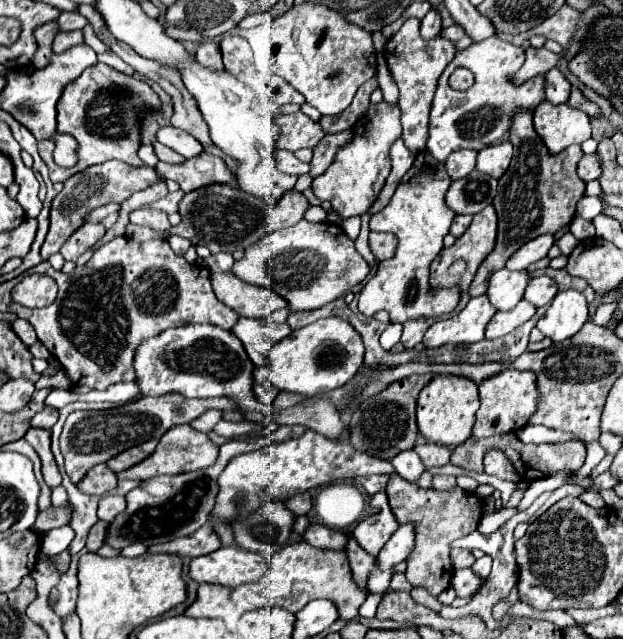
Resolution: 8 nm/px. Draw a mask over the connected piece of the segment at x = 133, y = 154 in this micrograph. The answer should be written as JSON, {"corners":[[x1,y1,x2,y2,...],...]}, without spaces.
{"corners":[[96,63,84,69,84,73,76,77,76,81,68,83,62,89,62,97,58,103,58,131,68,133,78,141,80,145,78,165,70,169,58,167,52,161,52,141,40,141,38,153,50,169,50,179,54,183,66,181,76,171,84,171,90,165,98,165,108,159,118,159,132,167,144,165,138,157,140,123,148,111,160,111,160,109,162,109,160,99,144,81,128,77,104,63]]}

